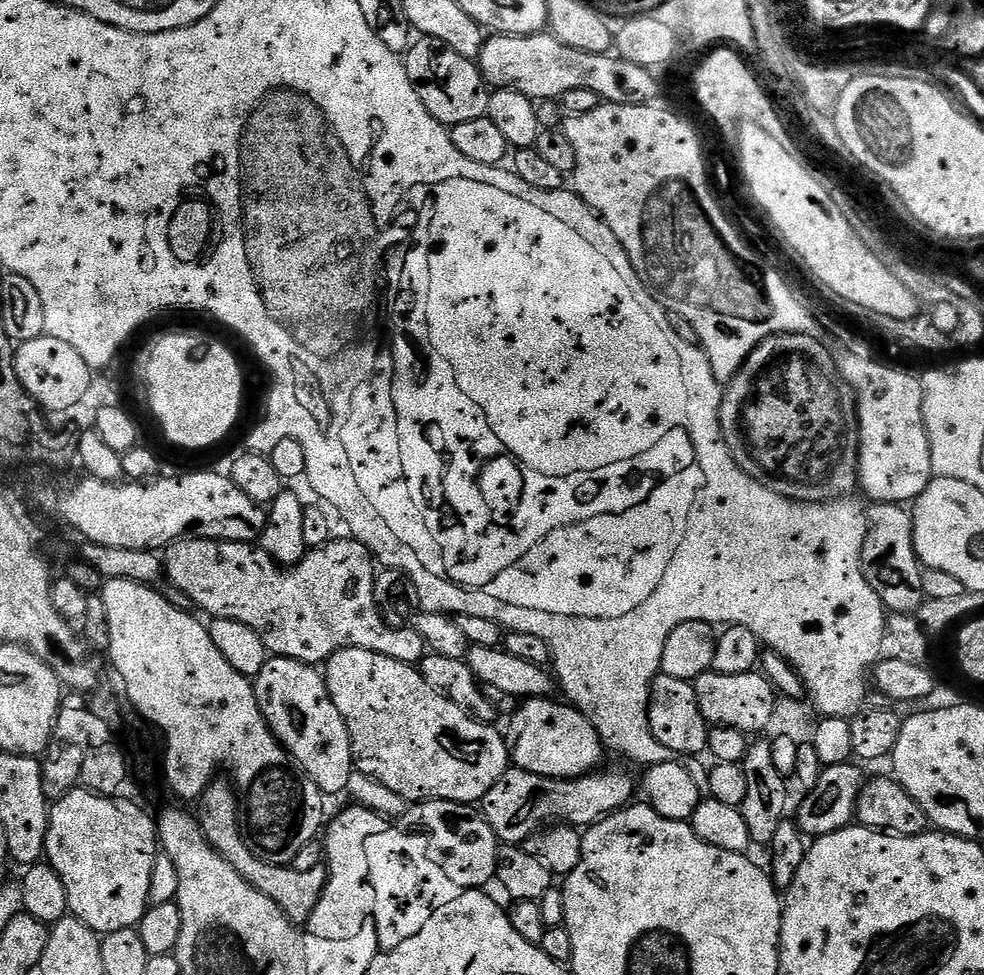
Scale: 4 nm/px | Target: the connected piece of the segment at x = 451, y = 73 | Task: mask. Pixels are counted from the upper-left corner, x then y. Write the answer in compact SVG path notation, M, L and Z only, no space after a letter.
M420 38L409 47L406 63L410 82L414 82L414 90L418 90L418 98L422 98L422 106L430 110L430 114L439 124L451 126L458 122L471 122L474 118L482 118L488 114L488 97L490 86L484 75L473 61L462 58L448 44L441 40Z

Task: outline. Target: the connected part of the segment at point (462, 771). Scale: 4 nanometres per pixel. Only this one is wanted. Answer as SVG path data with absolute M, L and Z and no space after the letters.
M343 648L326 661L322 675L330 690L330 698L334 698L334 706L338 706L338 714L342 714L346 722L355 771L382 782L382 786L390 786L390 790L403 800L449 800L472 806L483 801L490 786L508 771L510 753L505 737L501 733L499 736L491 723L474 719L469 712L430 686L419 667L386 658L386 654Z

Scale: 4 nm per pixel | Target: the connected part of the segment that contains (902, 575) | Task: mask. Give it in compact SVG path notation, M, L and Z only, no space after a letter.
M881 504L873 509L870 512L868 533L862 550L864 577L879 594L880 601L889 613L916 614L926 597L922 590L922 565L916 557L912 537L911 515L898 504Z

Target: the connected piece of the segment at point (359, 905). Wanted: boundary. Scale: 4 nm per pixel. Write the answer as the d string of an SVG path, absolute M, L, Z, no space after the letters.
M351 807L338 813L333 820L331 817L326 828L328 841L324 848L328 851L328 881L306 925L307 931L320 932L320 936L352 936L352 932L360 928L360 920L364 920L364 912L368 912L368 904L372 901L372 888L368 888L368 864L364 864L364 831L370 826L374 813L368 808Z

